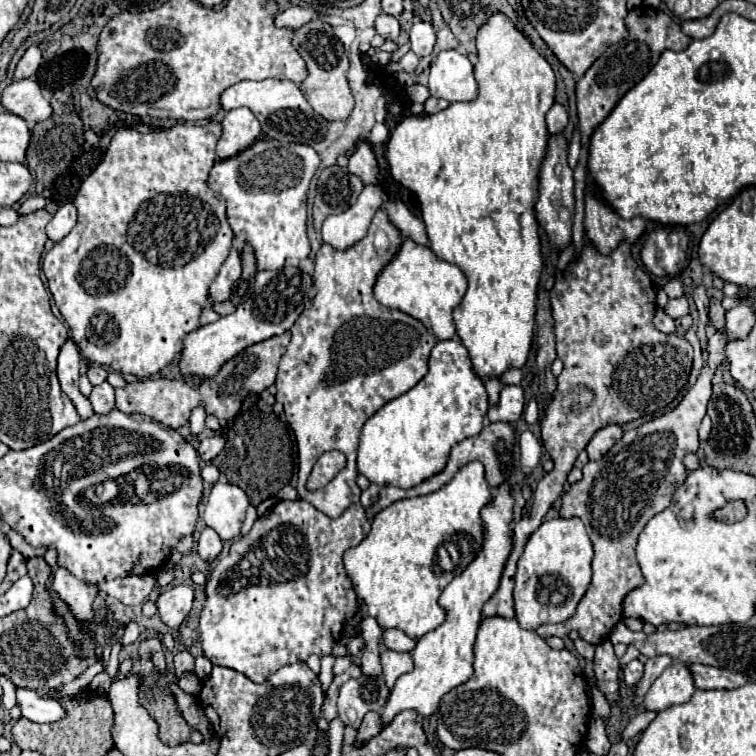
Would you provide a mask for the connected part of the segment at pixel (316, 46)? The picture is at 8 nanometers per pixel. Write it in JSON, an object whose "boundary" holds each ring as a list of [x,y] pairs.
{"boundary":[[[319,19],[309,21],[309,25],[303,25],[301,29],[295,29],[293,35],[293,47],[307,63],[307,79],[299,85],[309,105],[325,117],[327,121],[345,121],[353,111],[353,95],[347,85],[345,73],[349,69],[349,57],[343,49],[343,43],[333,35],[333,29],[329,23],[323,23]]]}

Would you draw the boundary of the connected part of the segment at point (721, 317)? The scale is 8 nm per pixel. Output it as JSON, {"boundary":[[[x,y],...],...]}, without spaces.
{"boundary":[[[711,299],[709,303],[709,325],[717,329],[725,329],[725,309],[721,307],[721,301],[719,299]]]}

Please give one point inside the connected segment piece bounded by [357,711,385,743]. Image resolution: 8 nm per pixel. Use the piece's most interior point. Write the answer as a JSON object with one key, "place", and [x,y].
{"place":[372,724]}

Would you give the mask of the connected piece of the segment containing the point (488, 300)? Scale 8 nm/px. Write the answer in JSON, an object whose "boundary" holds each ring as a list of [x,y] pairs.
{"boundary":[[[493,13],[487,23],[483,23],[477,31],[477,63],[475,63],[475,79],[479,85],[477,97],[473,101],[457,101],[451,103],[447,109],[443,109],[441,113],[433,113],[433,115],[409,115],[403,117],[399,121],[399,125],[395,127],[395,131],[391,133],[389,141],[387,141],[387,163],[389,163],[389,171],[393,175],[395,181],[399,181],[403,187],[411,189],[417,199],[419,199],[419,209],[421,209],[421,219],[427,227],[427,237],[429,237],[429,247],[431,251],[447,261],[453,263],[457,267],[461,267],[461,271],[465,273],[469,287],[467,293],[463,295],[461,303],[455,307],[453,311],[453,319],[455,319],[455,327],[457,327],[457,335],[461,337],[461,343],[467,347],[469,357],[473,361],[473,369],[477,371],[477,375],[481,377],[489,377],[495,375],[499,377],[503,371],[507,371],[509,367],[517,367],[521,369],[529,357],[531,351],[531,341],[533,341],[533,327],[535,327],[535,299],[537,299],[537,283],[541,277],[541,245],[539,245],[539,225],[533,213],[533,205],[537,199],[537,175],[539,175],[539,163],[545,155],[547,149],[547,125],[545,125],[545,115],[551,109],[553,101],[555,101],[555,73],[551,69],[551,65],[535,51],[533,43],[523,37],[523,33],[515,27],[515,23],[503,15],[503,13]]]}

